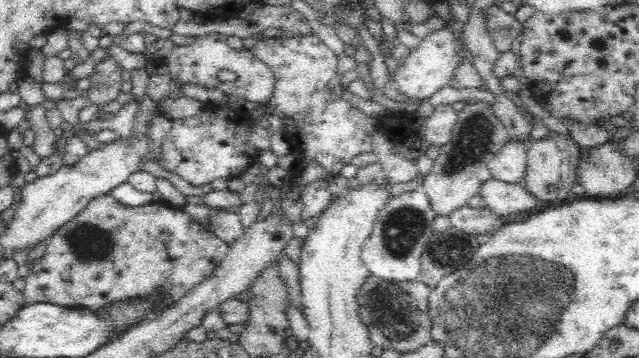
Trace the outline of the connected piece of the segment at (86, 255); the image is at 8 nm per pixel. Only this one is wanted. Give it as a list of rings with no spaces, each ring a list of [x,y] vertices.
[[[105,194],[104,196],[99,196],[97,199],[91,200],[88,205],[83,209],[82,213],[79,214],[75,219],[65,223],[61,226],[54,234],[48,239],[47,249],[45,253],[32,265],[32,269],[28,276],[25,278],[25,284],[23,293],[27,304],[36,303],[52,303],[59,306],[65,307],[88,307],[93,311],[105,307],[105,305],[111,305],[118,300],[125,299],[143,299],[147,297],[151,291],[164,291],[165,306],[169,305],[177,299],[181,299],[187,291],[191,291],[197,283],[202,283],[203,280],[207,279],[215,269],[217,265],[221,263],[221,259],[225,257],[227,249],[229,249],[229,244],[221,239],[217,238],[215,234],[209,230],[201,230],[197,220],[195,220],[191,215],[182,211],[181,207],[171,207],[158,196],[153,199],[151,203],[145,203],[145,205],[139,206],[126,206],[125,204],[119,204],[113,199],[113,196]]]

